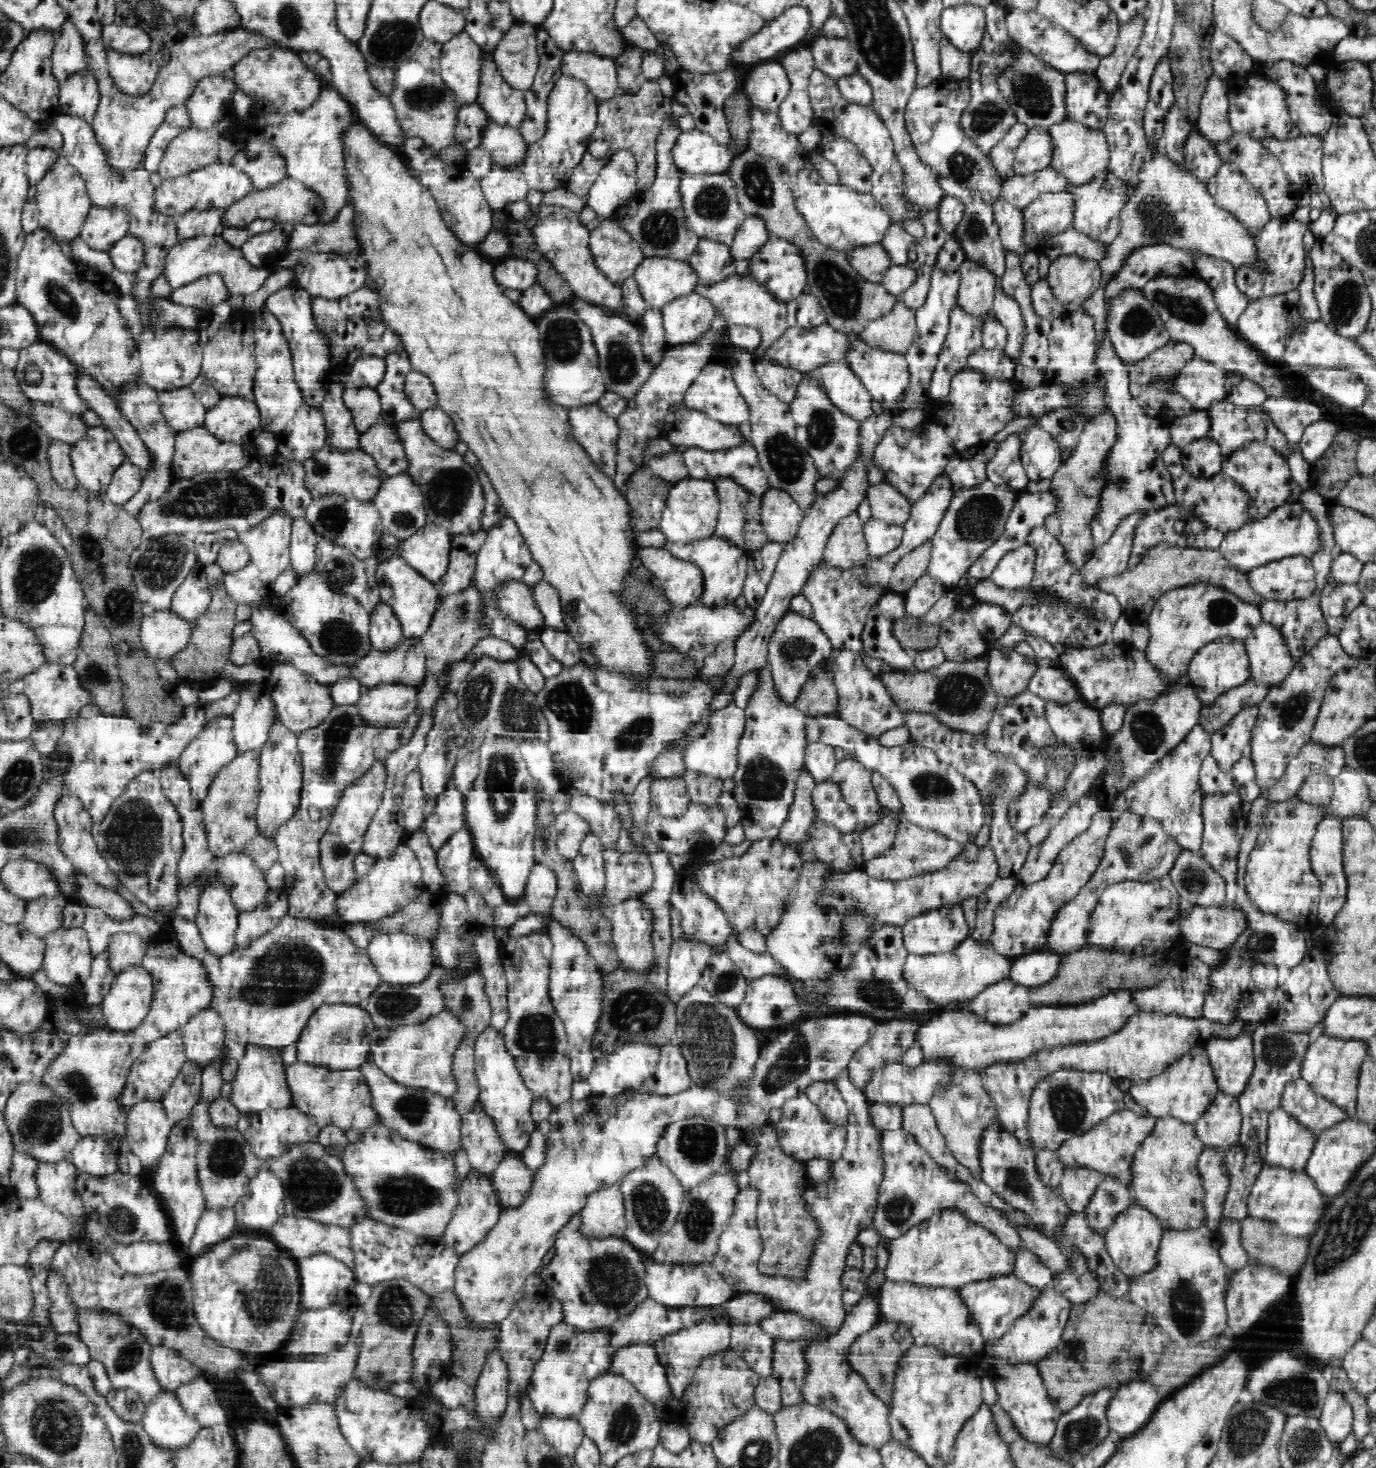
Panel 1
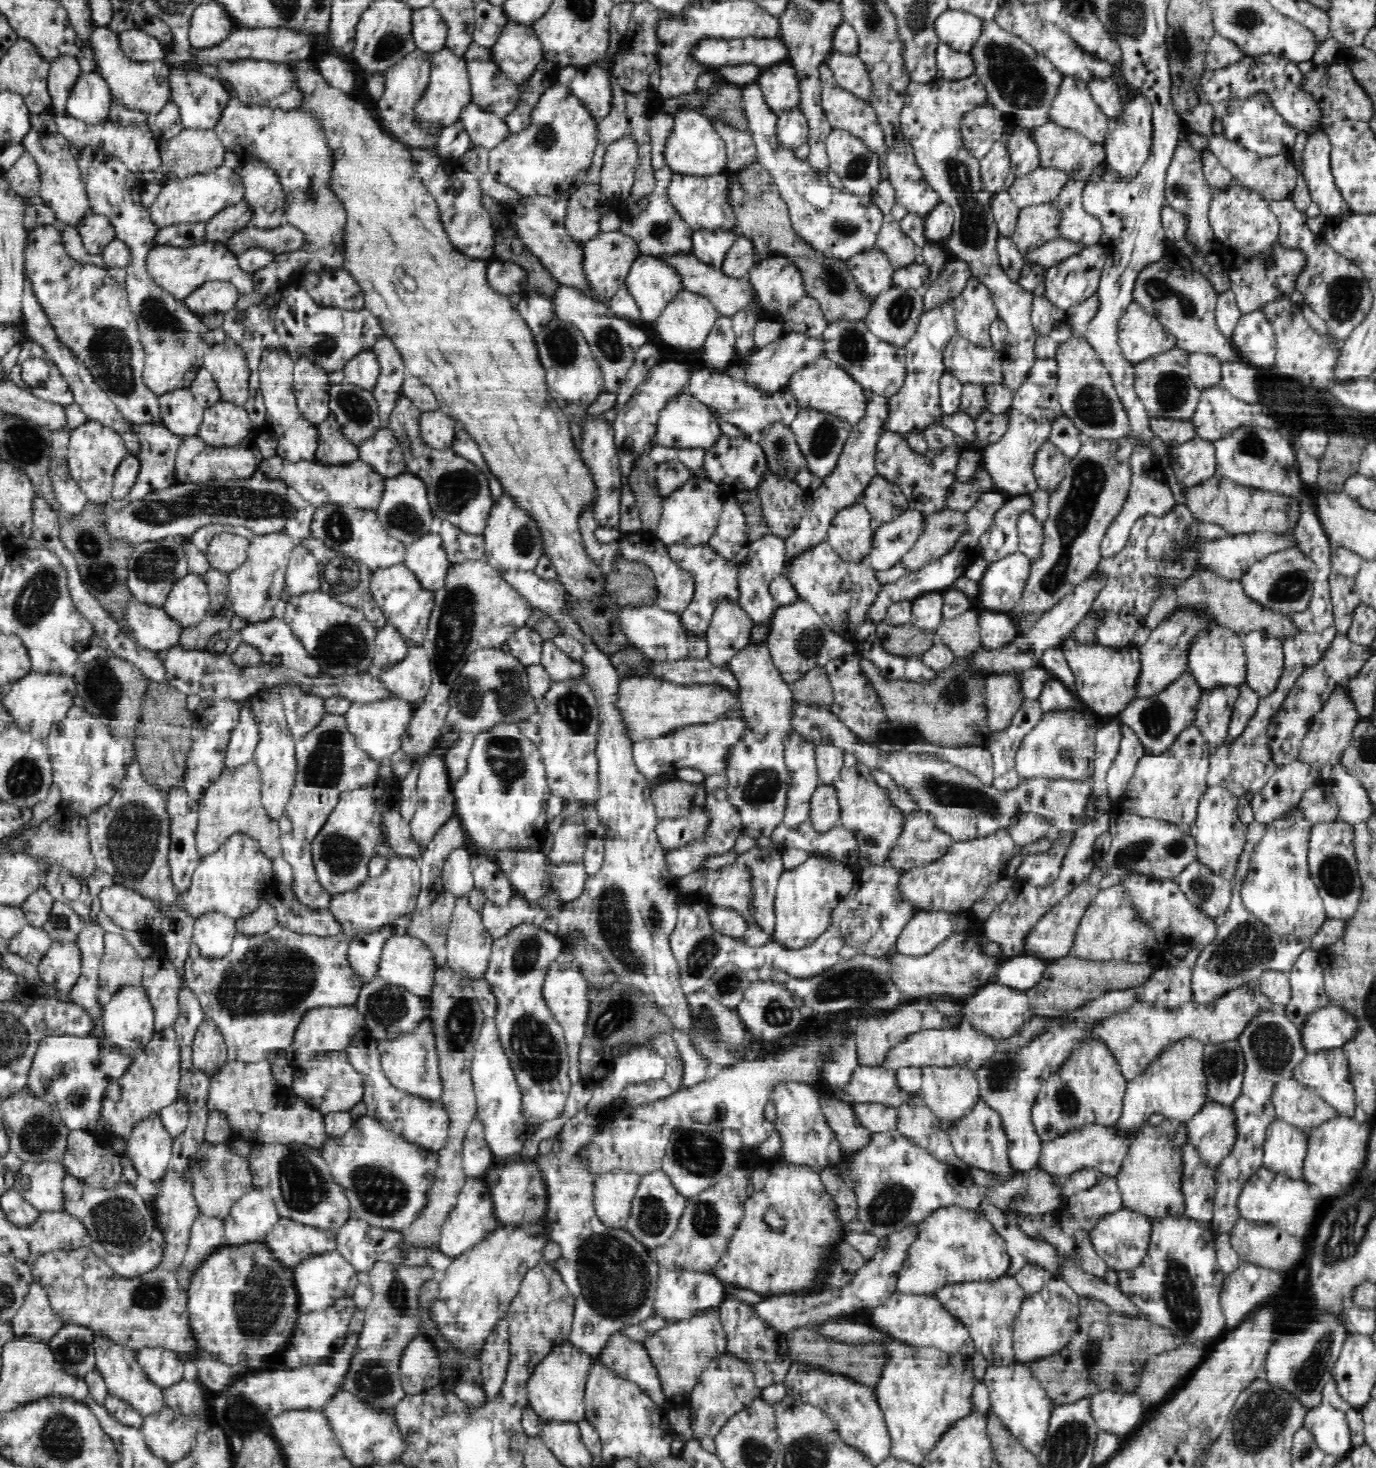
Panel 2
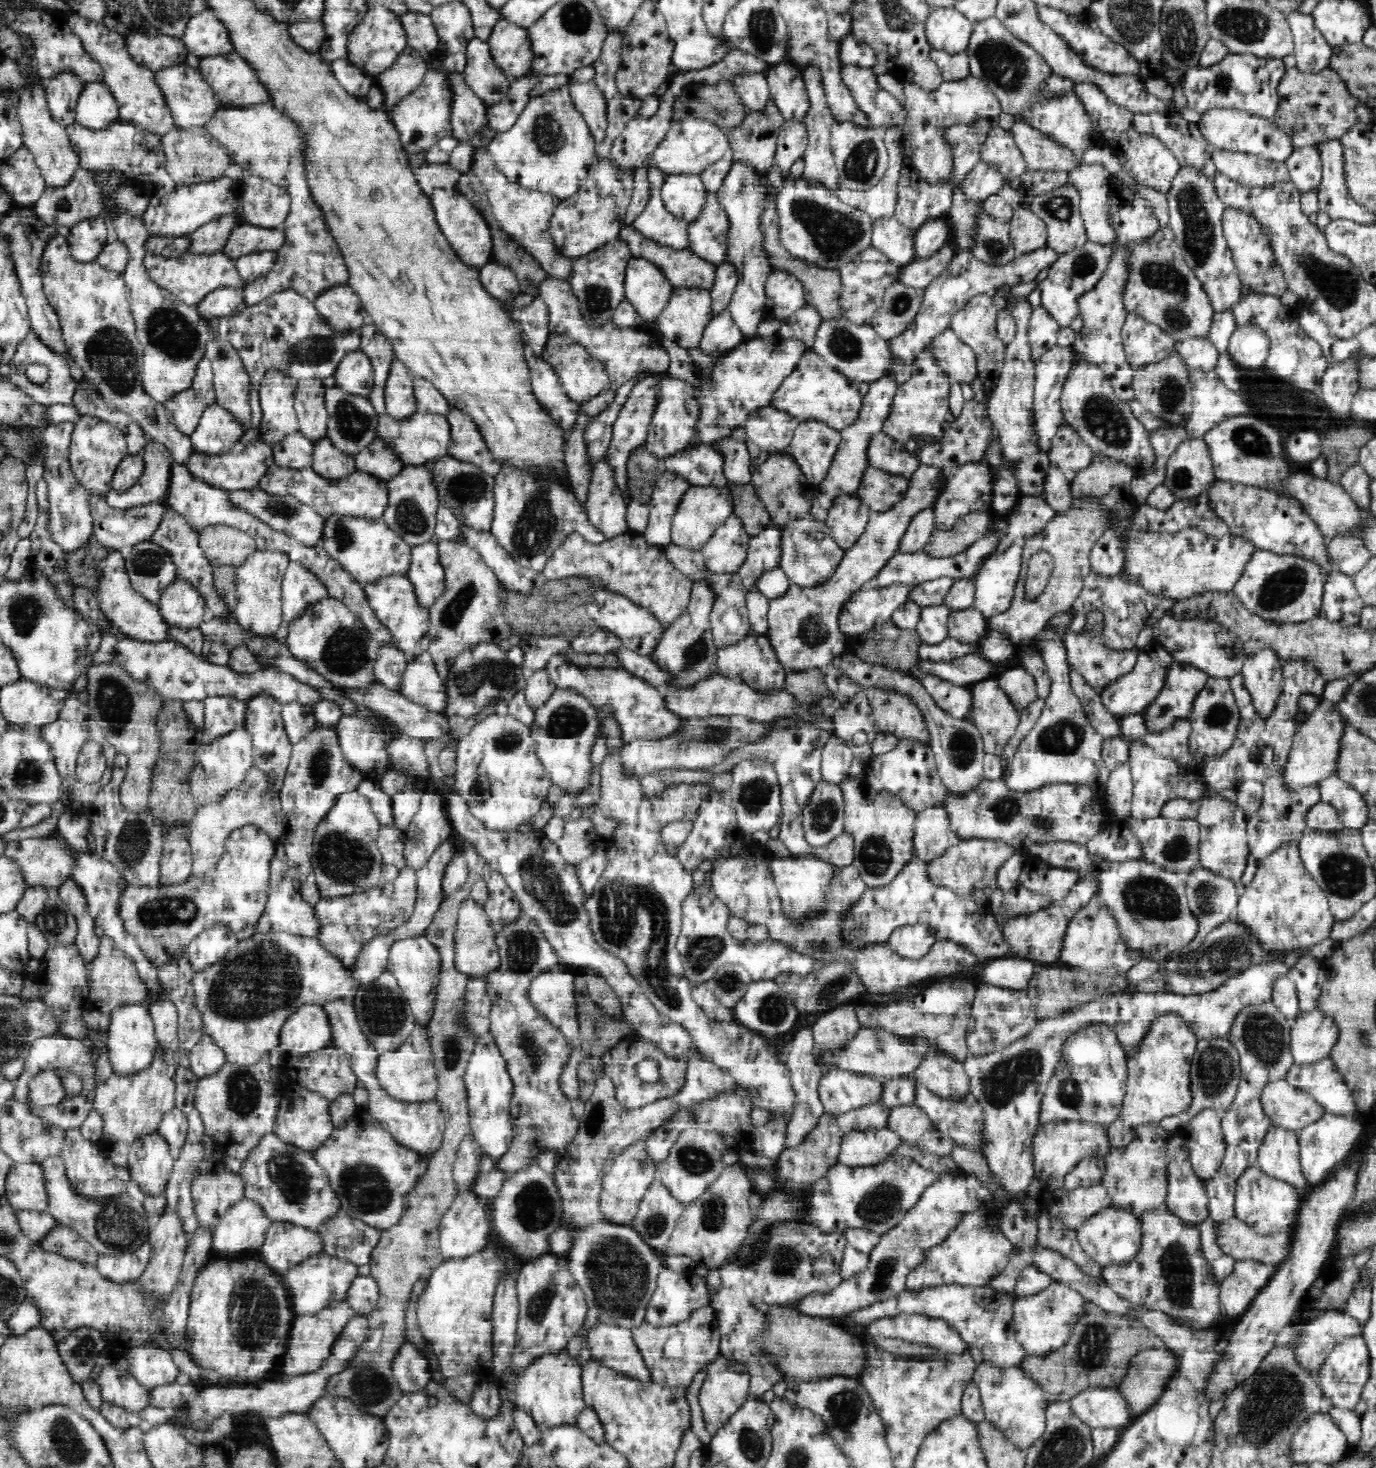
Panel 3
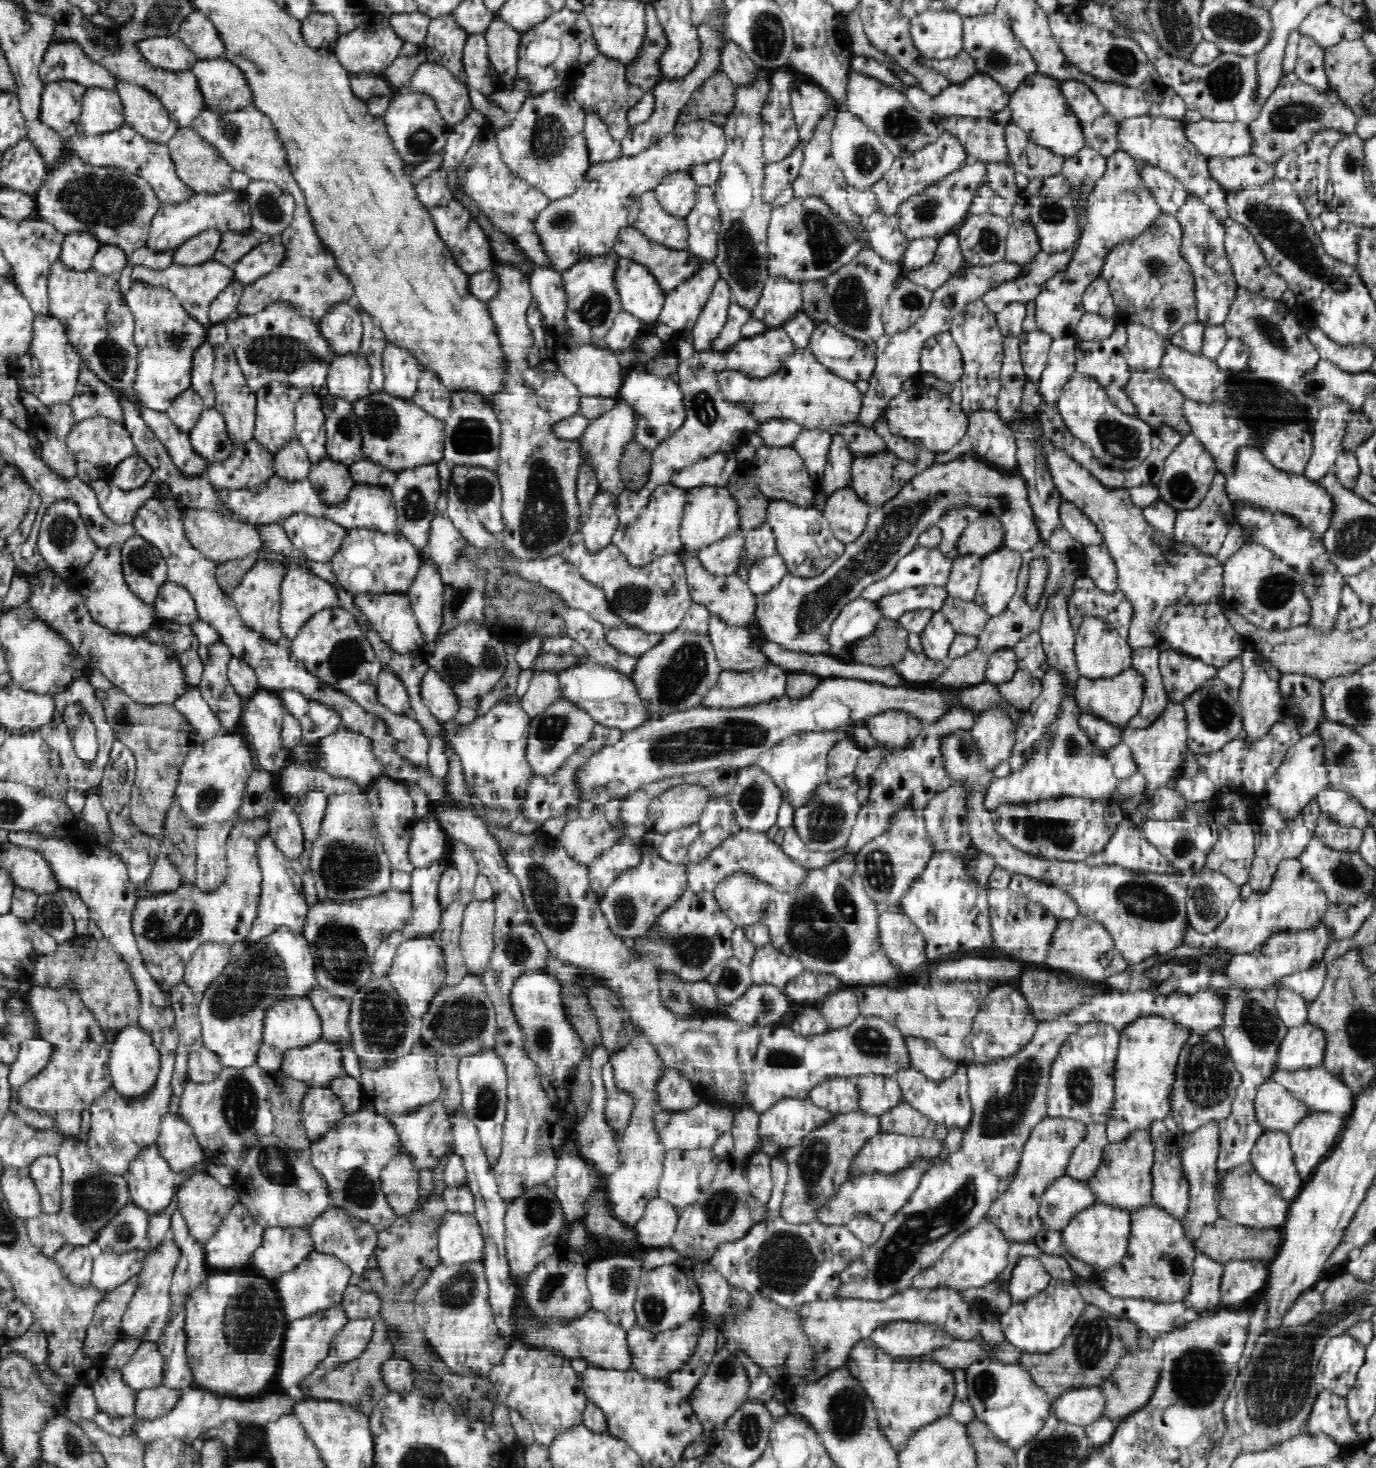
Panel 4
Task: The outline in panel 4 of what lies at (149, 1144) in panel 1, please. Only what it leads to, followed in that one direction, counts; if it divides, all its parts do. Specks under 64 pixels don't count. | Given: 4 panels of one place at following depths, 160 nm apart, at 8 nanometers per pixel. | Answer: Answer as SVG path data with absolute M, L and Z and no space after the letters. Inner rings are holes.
M156 1144L146 1146L130 1162L125 1177L132 1204L150 1217L162 1214L172 1204L179 1182L178 1174L161 1157Z

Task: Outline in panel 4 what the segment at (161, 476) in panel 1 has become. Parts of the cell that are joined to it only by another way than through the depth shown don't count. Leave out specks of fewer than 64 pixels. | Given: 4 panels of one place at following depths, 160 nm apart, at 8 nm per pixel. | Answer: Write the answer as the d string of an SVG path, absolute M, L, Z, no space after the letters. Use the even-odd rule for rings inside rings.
M153 477L142 488L128 491L118 488L111 480L94 479L88 481L87 485L97 496L105 517L114 524L124 526L124 524L131 524L135 510L145 500L155 498L157 480Z

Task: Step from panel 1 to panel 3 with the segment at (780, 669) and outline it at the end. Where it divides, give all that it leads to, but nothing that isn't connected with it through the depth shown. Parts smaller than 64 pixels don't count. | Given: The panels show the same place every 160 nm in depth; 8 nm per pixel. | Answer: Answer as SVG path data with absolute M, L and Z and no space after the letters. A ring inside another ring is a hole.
M919 463L909 476L909 485L904 496L897 503L885 511L869 512L864 532L844 551L830 578L810 588L801 588L798 584L790 583L786 594L769 600L766 636L779 662L788 672L814 668L824 670L836 657L845 653L846 638L838 629L838 618L842 608L856 593L867 587L870 580L884 570L884 566L892 556L896 556L902 538L916 514L924 510L933 510L946 486L948 486L948 475L942 468Z

